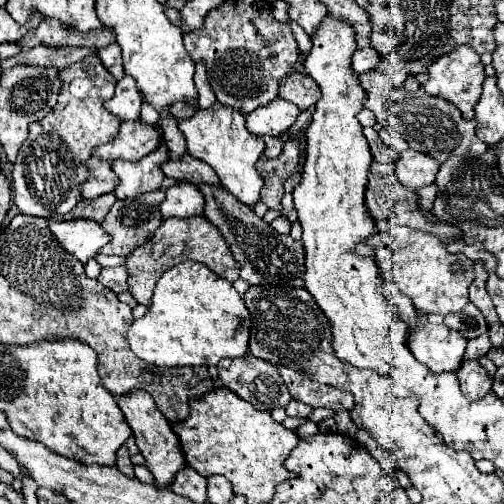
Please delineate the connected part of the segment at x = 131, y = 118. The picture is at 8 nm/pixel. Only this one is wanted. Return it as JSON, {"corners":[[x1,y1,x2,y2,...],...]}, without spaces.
{"corners":[[124,76,116,84,114,96,104,104,104,108,120,122,136,122,140,118,140,106,142,106,142,98,130,76]]}

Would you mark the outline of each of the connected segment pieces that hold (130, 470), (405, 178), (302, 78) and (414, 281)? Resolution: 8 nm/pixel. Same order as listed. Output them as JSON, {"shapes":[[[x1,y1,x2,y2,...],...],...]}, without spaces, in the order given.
{"shapes":[[[124,446,118,448,118,452,116,452,116,466,118,466,118,470,120,470,124,476,134,478,134,464,130,462,130,456,128,456,128,452,126,452]],[[414,150,402,152,400,160,396,162,398,180,400,184,404,184,410,190,420,190,426,184,432,184,438,168,440,164,434,158,422,152,414,152]],[[290,72,278,90,278,96,282,100,294,102,300,110,310,108,312,104,318,102,320,98,320,88,318,84,314,84,314,80,310,80,310,76,306,76,304,72]],[[394,226,376,234,380,234,380,240,378,236,364,240,356,248,356,254,372,256,384,276,390,278,402,294,412,298,418,312,448,316,460,312,462,306,468,304,468,286,474,280,472,260,464,254,448,252,440,238,406,226]]]}

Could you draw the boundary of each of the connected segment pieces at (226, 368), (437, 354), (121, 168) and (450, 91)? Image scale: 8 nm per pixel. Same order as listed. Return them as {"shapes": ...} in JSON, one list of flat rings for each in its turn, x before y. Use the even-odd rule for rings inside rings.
{"shapes":[[[248,354,242,358,234,358,234,360,222,360,218,364,218,376,220,376,220,384,224,388,232,390,234,394,244,398,246,402,250,402,258,410,270,412,274,408,284,408,290,402,288,388,286,388,284,380,280,378,276,366,266,362,266,360,258,360,256,356]],[[420,324,418,330,410,330,408,348,414,358,432,372,458,372,464,360,468,340,458,332,446,328,446,324]],[[162,146,138,162,124,162,124,160,112,162,112,168,120,178,120,184,114,190,116,198,124,200,130,196,140,196,140,194,158,190,164,180,160,164,166,158,168,158,168,150]],[[462,44,454,52,448,52,448,54,440,56,438,60,434,60,428,66,428,80,422,82,420,88,424,92,430,92,430,96,438,96,438,98,450,100,452,104,458,106,458,110,462,112,462,116,466,120,472,120,474,118,474,104,480,98,484,78,486,78,484,76,484,64,480,62,480,56,474,52,474,48]]]}

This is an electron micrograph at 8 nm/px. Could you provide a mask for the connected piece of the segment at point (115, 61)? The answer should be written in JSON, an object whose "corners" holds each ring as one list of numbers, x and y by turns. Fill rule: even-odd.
{"corners":[[110,44,106,48,100,48,98,50,98,58,102,60,102,64,106,66,106,70,116,78,120,80,124,76,124,68,122,68,122,52,118,48,118,44]]}

